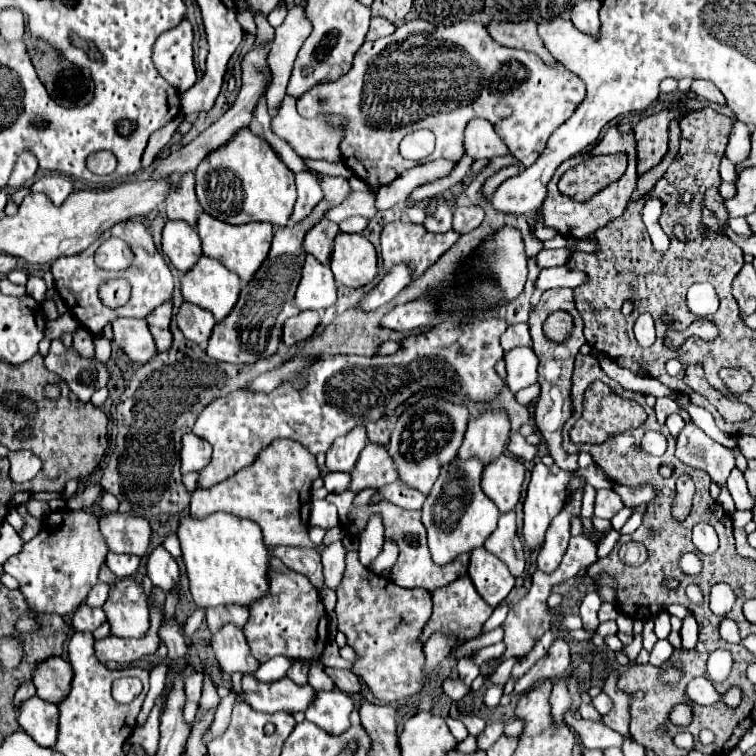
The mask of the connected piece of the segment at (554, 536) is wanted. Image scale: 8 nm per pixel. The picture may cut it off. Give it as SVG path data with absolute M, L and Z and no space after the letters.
M583 489L575 491L573 499L551 521L551 527L547 531L547 537L545 537L545 545L543 545L543 549L539 551L539 557L537 557L537 565L545 573L553 573L559 567L561 557L565 555L567 541L569 541L571 519L581 513L581 495L583 495Z

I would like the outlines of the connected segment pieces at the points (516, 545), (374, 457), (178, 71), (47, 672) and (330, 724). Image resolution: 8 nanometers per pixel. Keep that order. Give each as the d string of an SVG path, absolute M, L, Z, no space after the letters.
M515 511L503 513L499 517L497 529L485 541L485 549L497 555L515 577L519 577L525 571L525 555L523 555L523 543L515 527Z
M367 443L367 447L361 451L351 475L351 483L349 483L349 491L359 493L363 489L379 489L383 485L389 485L393 481L397 481L397 467L387 451L385 445L377 445L377 443Z
M181 21L175 29L157 39L153 61L161 77L179 93L195 85L197 71L193 67L193 27L189 21Z
M53 657L33 671L37 697L55 705L59 705L61 699L65 699L65 695L69 693L71 679L73 679L73 667L69 661L61 657Z
M339 689L317 691L317 699L313 701L313 707L305 711L305 719L329 731L331 735L339 735L345 729L349 729L351 711L353 711L353 701L347 693Z

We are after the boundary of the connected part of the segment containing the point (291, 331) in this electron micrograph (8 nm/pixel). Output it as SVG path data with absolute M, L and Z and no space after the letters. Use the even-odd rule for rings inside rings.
M301 311L299 315L291 317L287 323L285 323L285 329L283 329L283 343L287 347L295 345L295 343L301 343L305 339L309 339L313 335L313 331L317 329L317 325L321 323L319 319L319 313L317 311Z

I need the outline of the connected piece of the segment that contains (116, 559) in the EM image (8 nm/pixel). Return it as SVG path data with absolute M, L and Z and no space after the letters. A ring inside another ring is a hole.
M109 553L107 555L107 567L119 577L125 579L129 575L133 575L139 567L141 559L137 555L117 555L117 553Z

